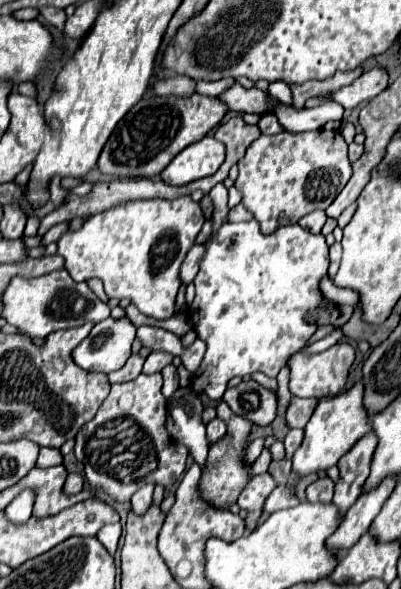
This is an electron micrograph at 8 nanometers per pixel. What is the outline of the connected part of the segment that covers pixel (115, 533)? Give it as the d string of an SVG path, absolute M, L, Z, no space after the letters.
M108 524L104 528L100 528L100 532L96 534L96 538L100 540L100 544L110 552L114 554L116 552L116 546L118 546L118 538L121 537L122 526L120 524Z

